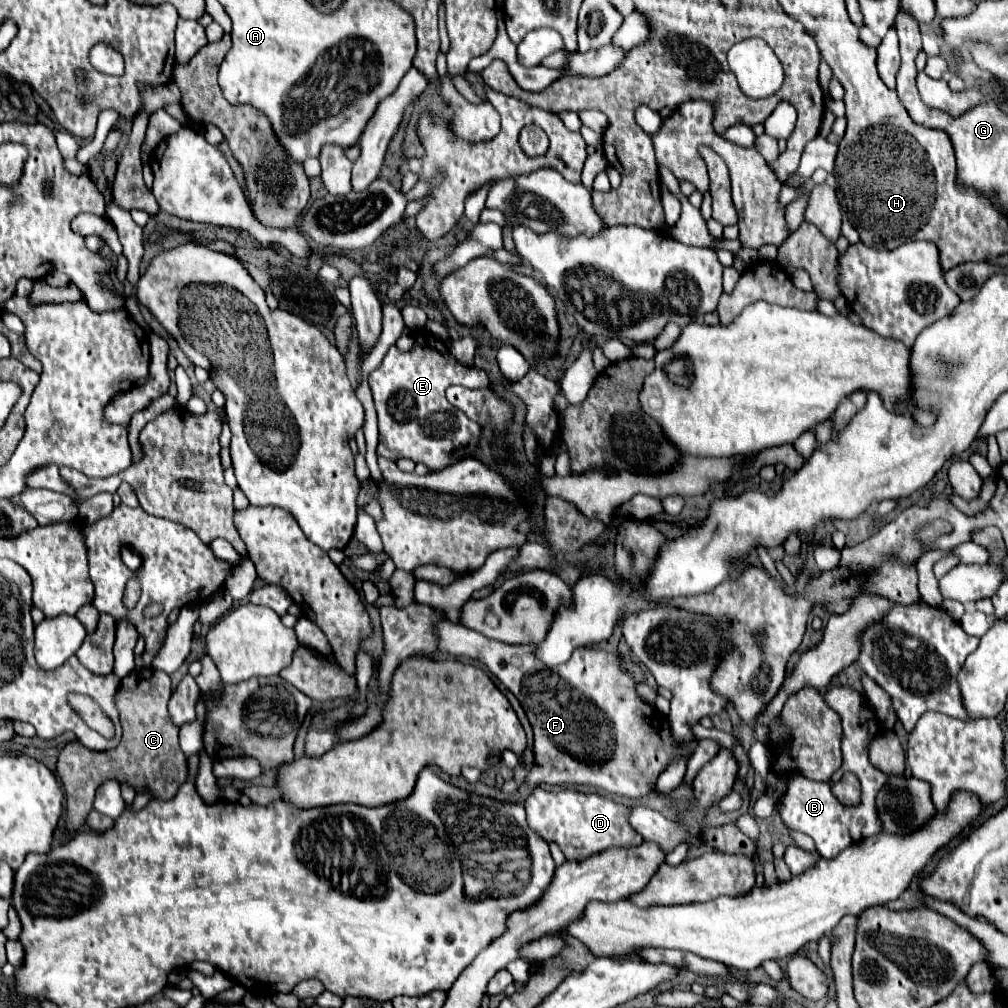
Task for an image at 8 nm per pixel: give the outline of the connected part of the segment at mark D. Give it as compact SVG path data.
M535 788L525 800L529 828L545 842L555 842L567 860L583 860L611 846L635 846L643 836L629 824L631 808L601 794L583 794L572 789L547 792Z

